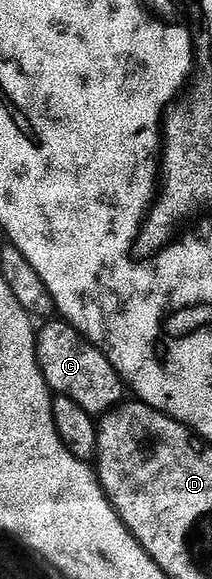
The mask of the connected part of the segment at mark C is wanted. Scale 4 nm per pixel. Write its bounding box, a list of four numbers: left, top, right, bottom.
[36,320,126,416]

